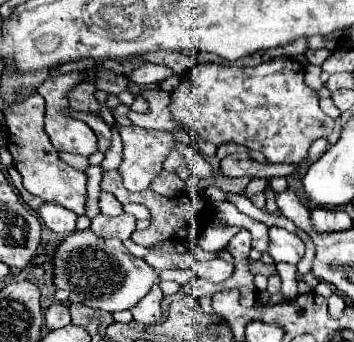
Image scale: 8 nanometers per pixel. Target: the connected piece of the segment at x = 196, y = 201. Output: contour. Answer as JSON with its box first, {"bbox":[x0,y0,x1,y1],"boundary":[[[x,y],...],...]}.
{"bbox":[101,170,213,246],"boundary":[[[117,170],[103,172],[101,188],[111,192],[121,204],[137,202],[137,204],[143,204],[151,212],[151,226],[143,232],[135,230],[131,234],[131,240],[141,244],[141,246],[151,244],[151,242],[165,242],[165,240],[193,240],[203,232],[203,228],[209,224],[209,220],[213,220],[213,208],[211,208],[209,200],[203,194],[197,194],[197,192],[195,194],[179,194],[179,198],[175,198],[175,196],[167,198],[167,196],[161,196],[161,194],[155,194],[151,188],[147,188],[143,192],[137,192],[137,194],[127,192]]]}

